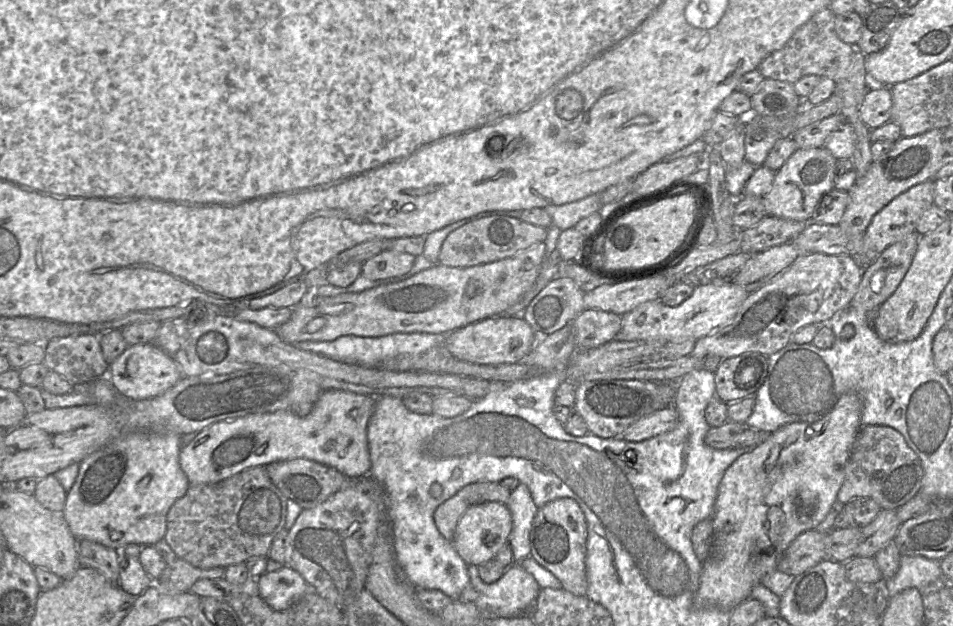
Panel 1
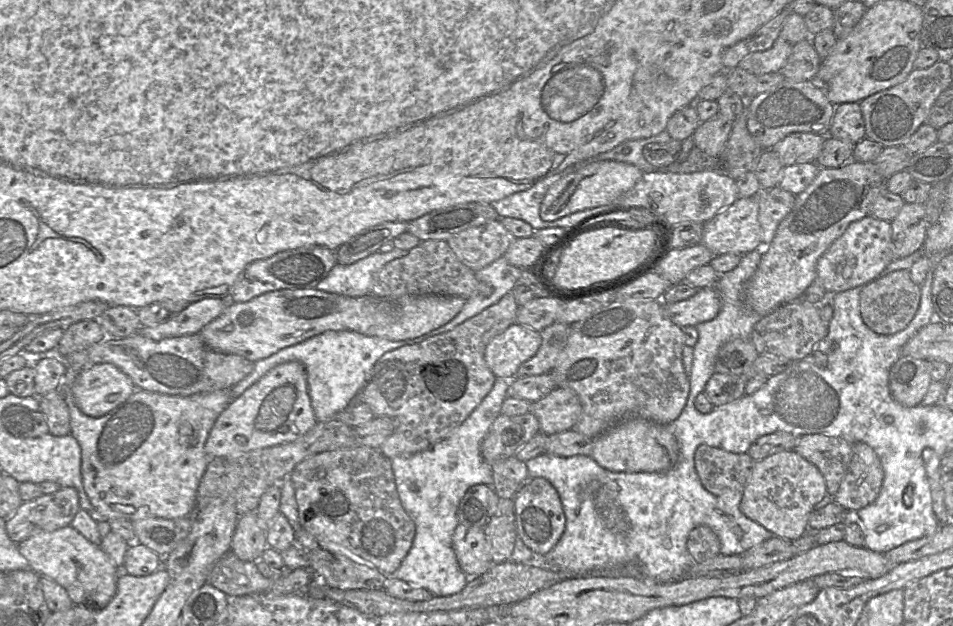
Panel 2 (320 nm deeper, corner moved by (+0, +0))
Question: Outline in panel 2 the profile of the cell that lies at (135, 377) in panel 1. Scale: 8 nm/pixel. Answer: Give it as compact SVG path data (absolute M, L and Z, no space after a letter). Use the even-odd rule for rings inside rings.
M111 363L84 368L70 386L76 405L90 417L108 414L124 403L135 390L131 378Z

